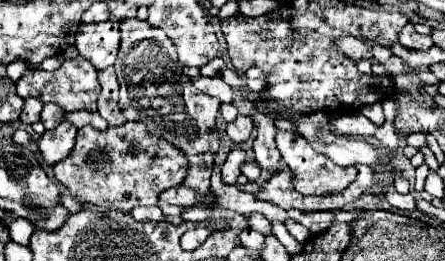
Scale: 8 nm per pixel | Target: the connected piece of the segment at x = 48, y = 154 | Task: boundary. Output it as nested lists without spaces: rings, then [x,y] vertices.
[[[68,122],[58,124],[54,130],[46,130],[38,140],[38,150],[42,154],[42,160],[48,166],[62,162],[72,152],[74,138],[76,138],[76,128]]]

